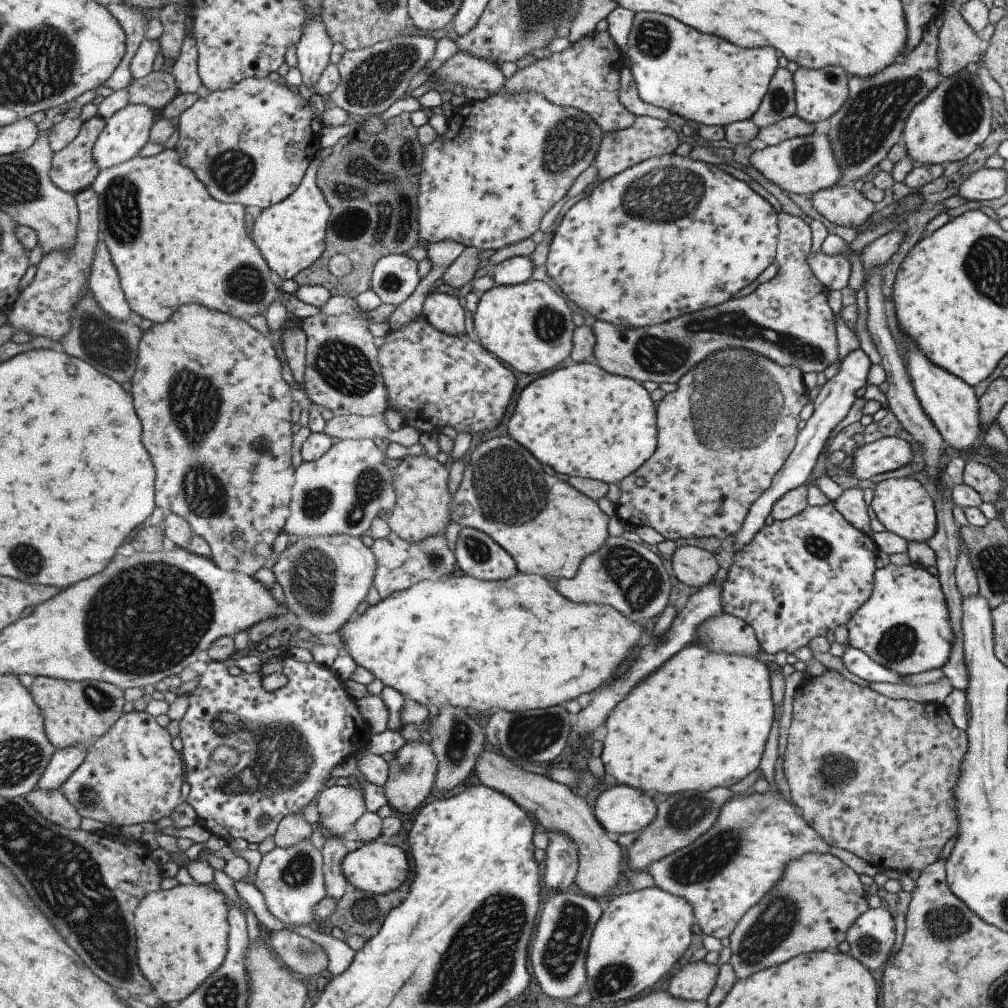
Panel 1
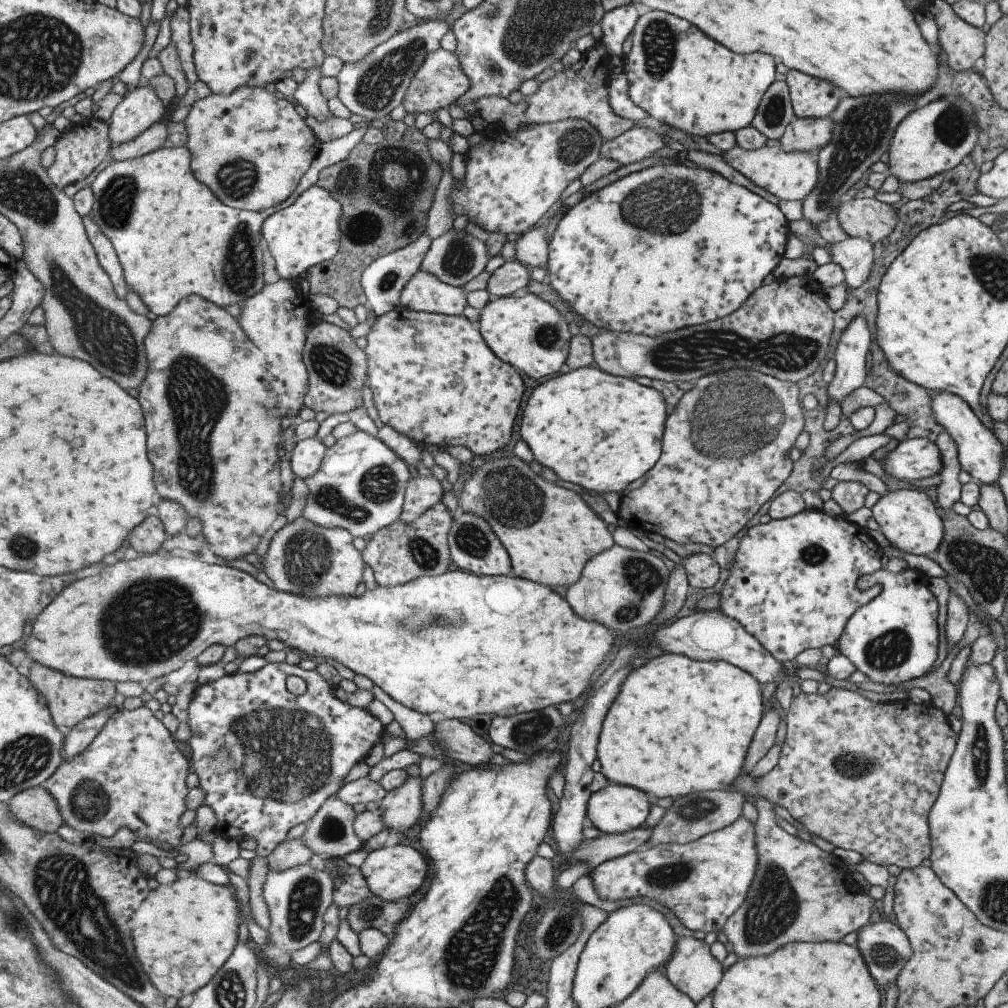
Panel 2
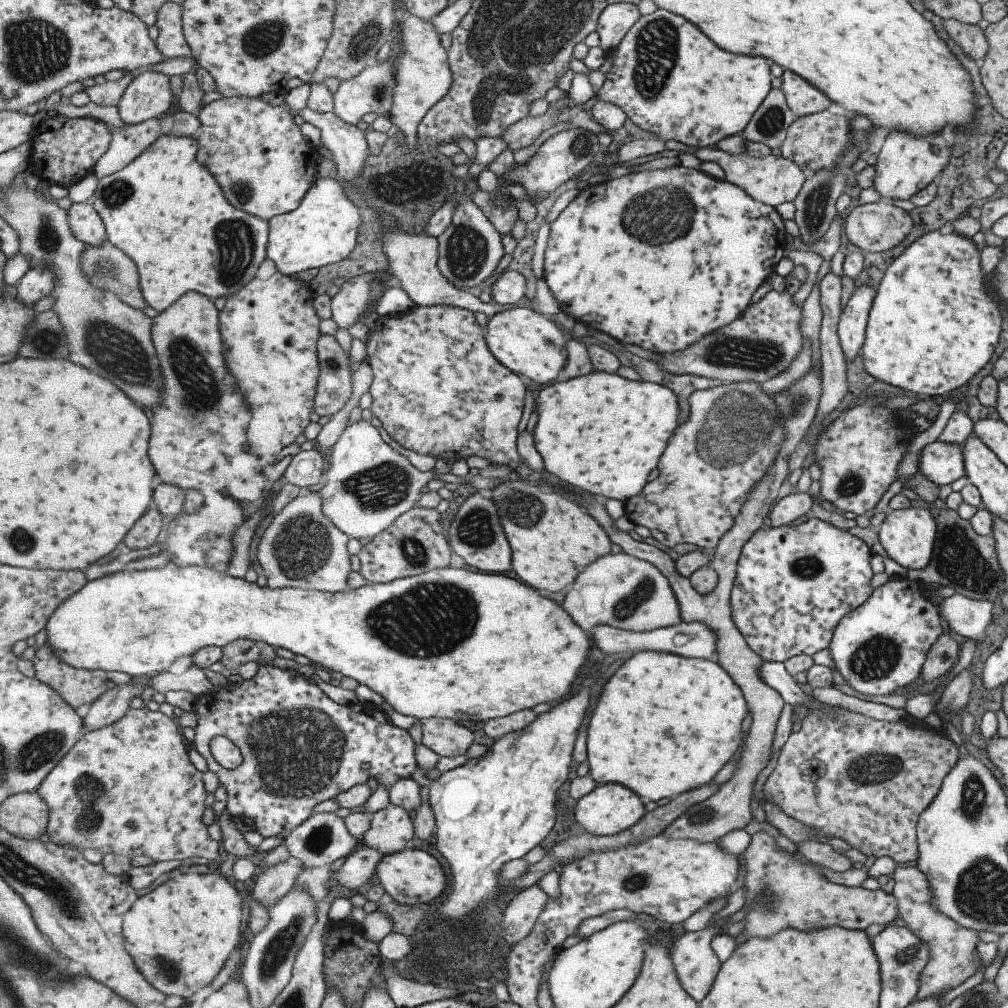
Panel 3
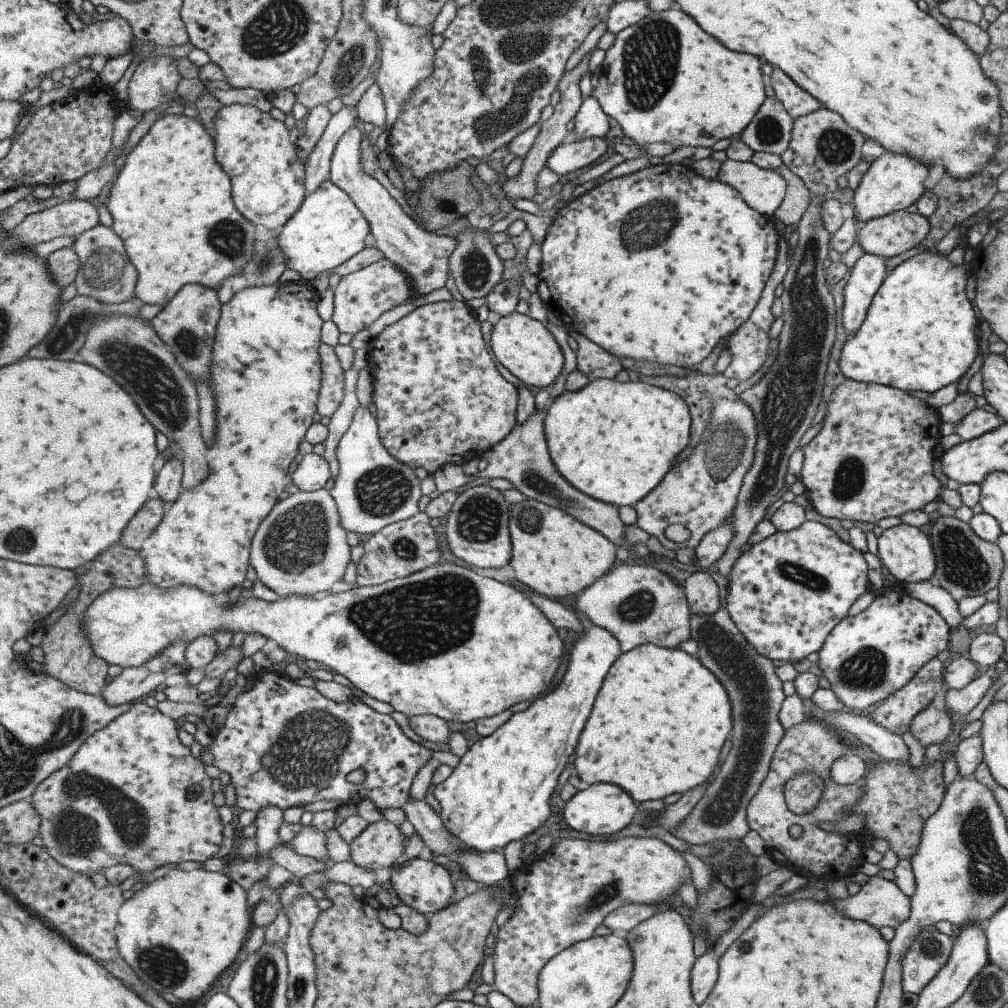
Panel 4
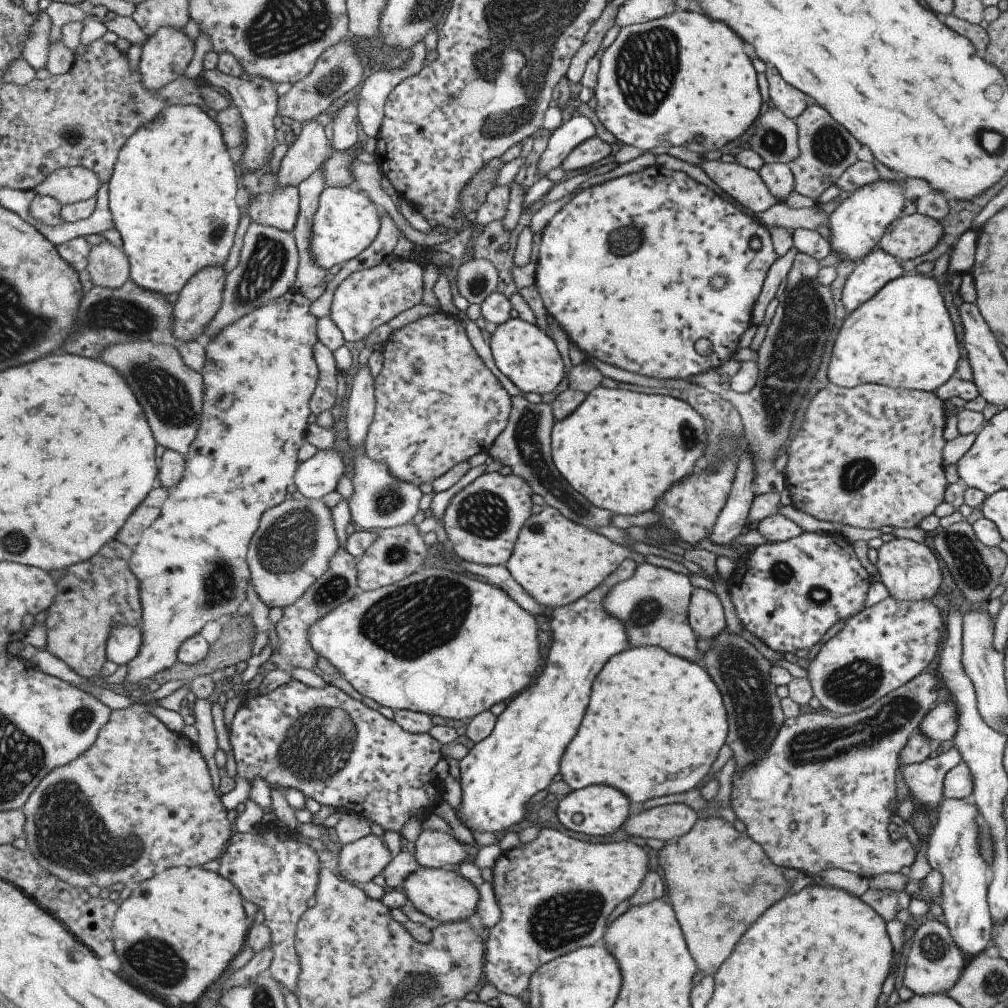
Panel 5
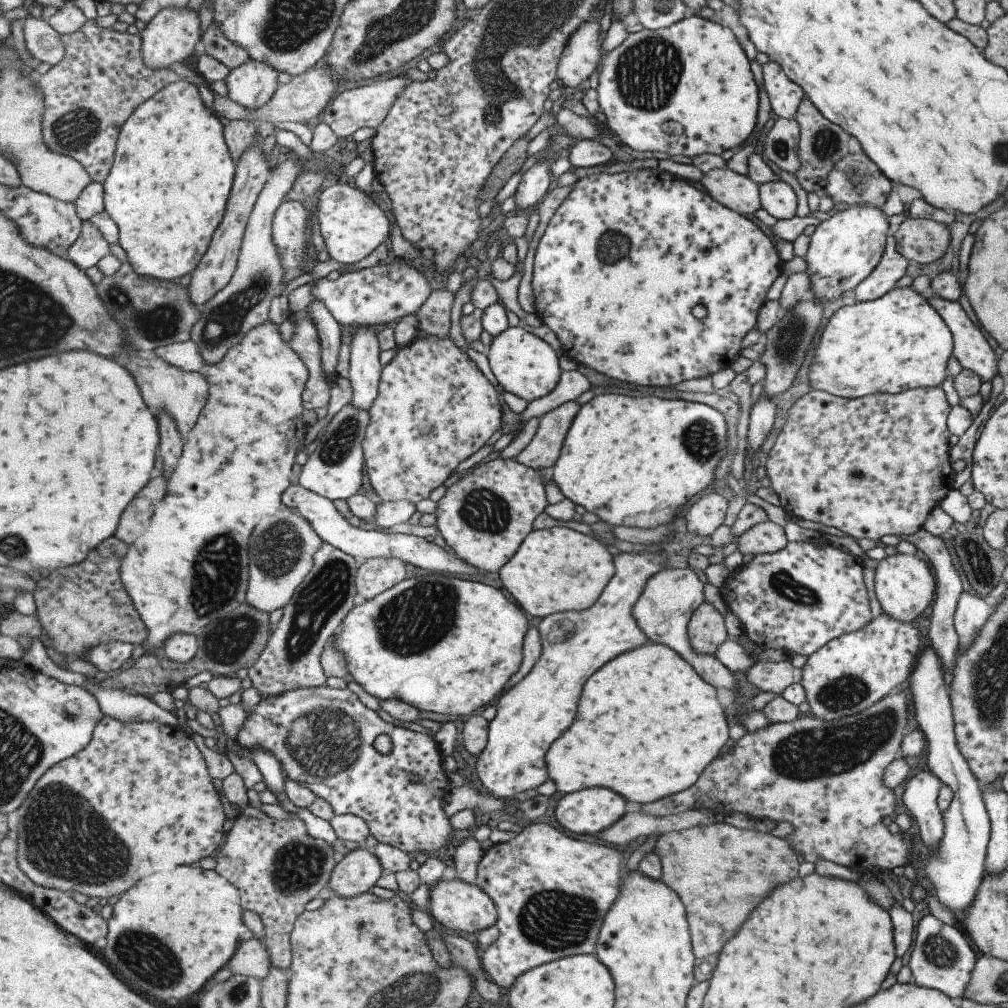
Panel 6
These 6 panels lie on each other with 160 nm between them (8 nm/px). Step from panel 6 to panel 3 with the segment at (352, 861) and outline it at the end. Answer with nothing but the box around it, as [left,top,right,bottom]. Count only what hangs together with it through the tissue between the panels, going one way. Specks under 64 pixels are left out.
[359,804,414,856]

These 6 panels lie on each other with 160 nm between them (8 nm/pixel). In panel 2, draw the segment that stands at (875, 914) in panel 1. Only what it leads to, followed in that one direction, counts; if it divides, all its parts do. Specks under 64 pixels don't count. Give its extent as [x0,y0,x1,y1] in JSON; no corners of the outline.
[855,920,911,988]

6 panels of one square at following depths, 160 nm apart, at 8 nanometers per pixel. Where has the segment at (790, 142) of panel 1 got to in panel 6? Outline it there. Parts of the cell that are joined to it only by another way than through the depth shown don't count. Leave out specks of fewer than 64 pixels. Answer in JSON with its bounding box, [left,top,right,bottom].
[698,168,760,214]

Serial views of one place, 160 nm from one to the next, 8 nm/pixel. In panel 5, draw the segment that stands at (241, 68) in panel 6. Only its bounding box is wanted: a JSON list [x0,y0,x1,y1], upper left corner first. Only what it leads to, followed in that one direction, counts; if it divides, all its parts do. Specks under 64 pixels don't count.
[172,71,278,343]

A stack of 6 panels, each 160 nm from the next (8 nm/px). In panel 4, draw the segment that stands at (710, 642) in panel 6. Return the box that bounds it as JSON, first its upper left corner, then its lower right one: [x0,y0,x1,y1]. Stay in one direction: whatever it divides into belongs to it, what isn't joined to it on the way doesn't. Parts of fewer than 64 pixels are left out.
[681,570,722,615]

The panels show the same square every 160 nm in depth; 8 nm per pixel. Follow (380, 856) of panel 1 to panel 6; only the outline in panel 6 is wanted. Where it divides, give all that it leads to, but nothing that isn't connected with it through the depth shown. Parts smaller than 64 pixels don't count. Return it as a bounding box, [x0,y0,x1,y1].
[428,879,498,934]

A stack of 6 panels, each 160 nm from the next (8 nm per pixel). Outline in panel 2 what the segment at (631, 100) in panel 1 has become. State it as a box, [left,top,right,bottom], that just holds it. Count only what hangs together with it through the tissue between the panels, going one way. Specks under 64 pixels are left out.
[607,69,649,122]

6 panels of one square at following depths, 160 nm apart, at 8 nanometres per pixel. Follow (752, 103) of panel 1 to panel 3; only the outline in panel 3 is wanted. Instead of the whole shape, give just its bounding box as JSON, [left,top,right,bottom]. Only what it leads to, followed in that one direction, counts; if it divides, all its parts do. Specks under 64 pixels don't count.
[568,9,771,148]

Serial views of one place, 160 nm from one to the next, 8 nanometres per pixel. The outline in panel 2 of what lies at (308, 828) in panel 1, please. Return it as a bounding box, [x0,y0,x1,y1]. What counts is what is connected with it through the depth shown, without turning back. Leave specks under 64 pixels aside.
[266,838,312,872]

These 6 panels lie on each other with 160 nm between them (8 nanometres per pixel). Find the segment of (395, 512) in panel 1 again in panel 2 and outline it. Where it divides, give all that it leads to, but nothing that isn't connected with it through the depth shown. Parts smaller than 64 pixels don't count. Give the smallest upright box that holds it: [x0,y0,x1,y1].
[397,476,443,524]

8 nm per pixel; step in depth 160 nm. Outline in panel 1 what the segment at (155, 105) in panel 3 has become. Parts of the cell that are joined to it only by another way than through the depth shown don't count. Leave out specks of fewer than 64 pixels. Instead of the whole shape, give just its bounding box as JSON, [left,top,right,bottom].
[93,103,153,169]

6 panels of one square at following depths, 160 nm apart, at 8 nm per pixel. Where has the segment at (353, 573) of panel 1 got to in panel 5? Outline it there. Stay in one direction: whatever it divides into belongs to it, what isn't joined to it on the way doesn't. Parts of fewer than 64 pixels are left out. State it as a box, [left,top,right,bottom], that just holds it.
[246,499,338,610]

